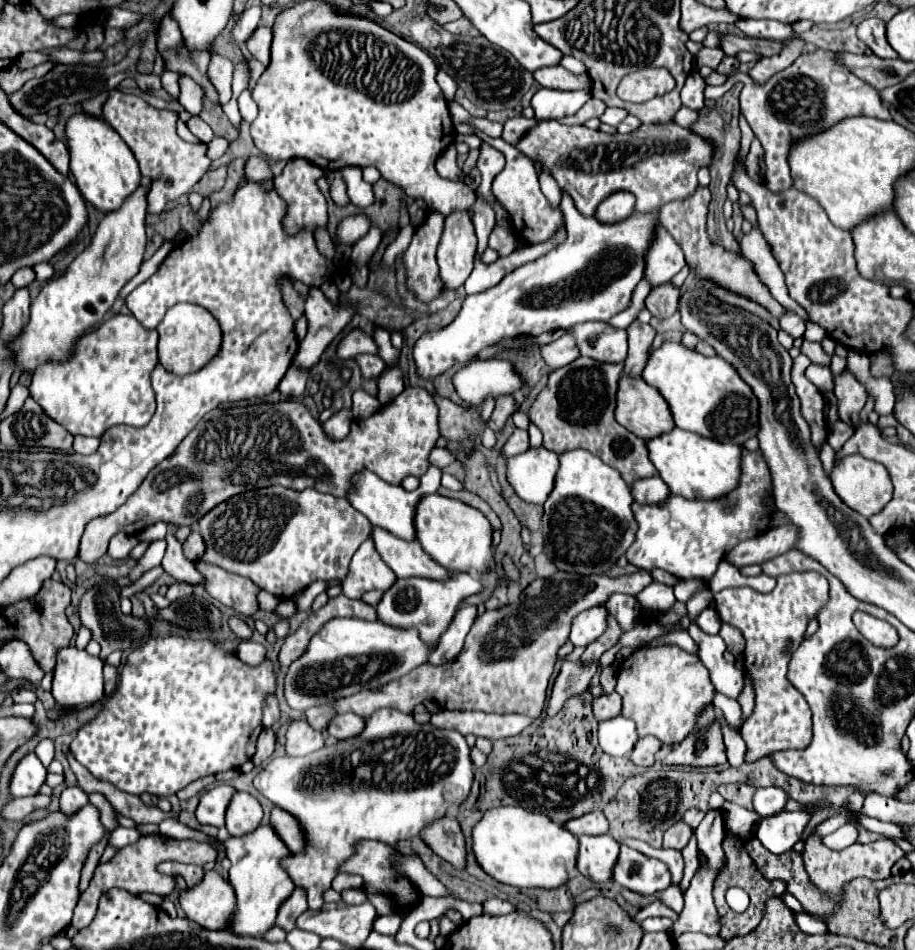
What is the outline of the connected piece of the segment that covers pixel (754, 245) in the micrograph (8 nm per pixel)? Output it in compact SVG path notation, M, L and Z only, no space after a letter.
M753 228L749 234L743 236L743 240L741 240L741 252L743 252L743 256L749 262L753 262L753 268L755 268L757 276L761 276L761 282L765 282L765 286L769 286L771 296L781 306L791 308L799 316L805 318L803 308L799 308L793 300L789 300L789 294L785 290L785 284L783 284L783 274L781 274L781 270L777 266L777 260L771 254L771 248L769 248L767 240L759 232L759 228Z

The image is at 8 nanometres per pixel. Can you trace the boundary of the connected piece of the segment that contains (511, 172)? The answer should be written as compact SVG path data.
M491 138L491 146L497 148L499 152L503 152L507 158L505 170L493 180L493 196L501 206L507 208L509 218L511 218L511 226L513 226L517 238L529 246L551 240L555 236L555 232L565 224L563 212L559 206L551 206L549 200L539 190L537 170L535 170L533 160L529 160L529 156L521 154L521 150L517 150L515 146L507 144L501 138Z

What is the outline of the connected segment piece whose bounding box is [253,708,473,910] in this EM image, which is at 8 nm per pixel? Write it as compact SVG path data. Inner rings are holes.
M381 708L373 712L373 716L365 718L361 736L341 742L335 744L335 754L329 746L325 746L323 750L305 758L273 758L253 780L253 786L267 800L295 816L301 826L307 846L301 852L291 852L291 856L281 860L281 866L293 884L305 890L311 910L321 909L323 892L331 888L333 878L339 874L339 866L355 854L355 846L361 840L379 840L395 846L399 840L415 838L421 828L431 824L435 818L445 816L447 806L451 808L453 804L467 800L473 782L473 764L469 760L465 736L459 732L433 728L431 724L417 724L411 714ZM363 742L377 746L373 758L385 764L385 778L389 782L385 784L385 790L375 786L367 788L365 784L353 786L349 780L325 788L321 784L307 790L301 788L301 778L307 776L311 768L319 768L319 764L325 764L331 758L351 754L353 750L359 750Z

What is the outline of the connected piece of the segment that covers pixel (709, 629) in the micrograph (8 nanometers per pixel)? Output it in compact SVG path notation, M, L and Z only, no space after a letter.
M713 608L703 610L699 616L695 616L693 622L697 622L699 628L703 628L705 634L717 634L717 632L719 632L719 626L721 626L719 614L717 614L717 610L713 610Z

